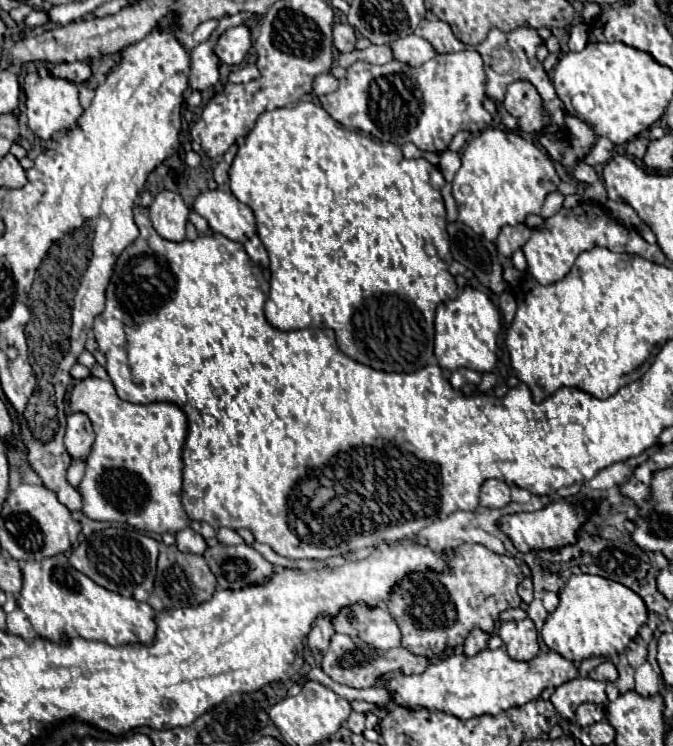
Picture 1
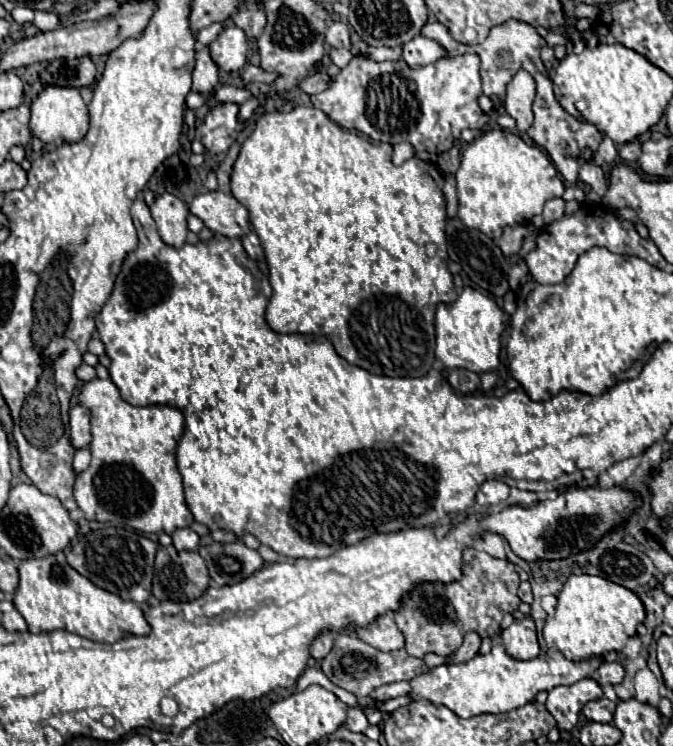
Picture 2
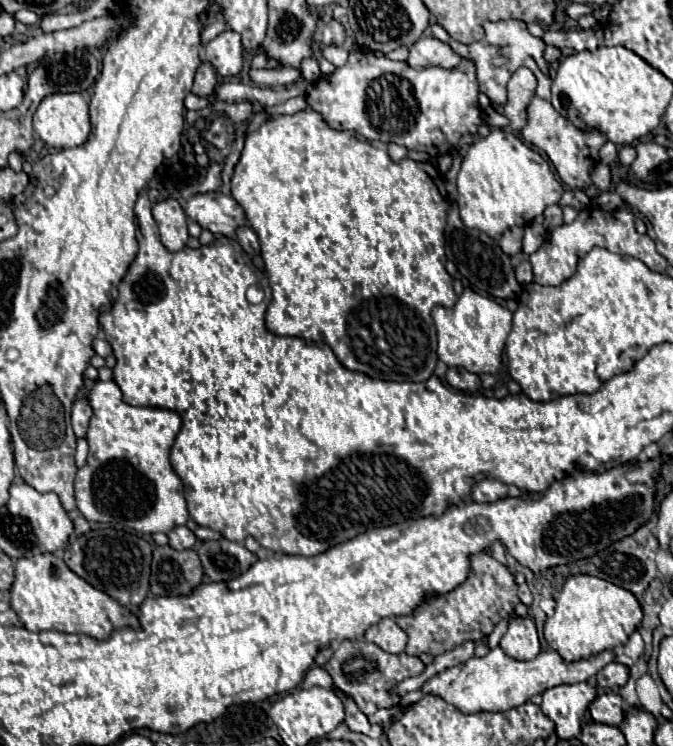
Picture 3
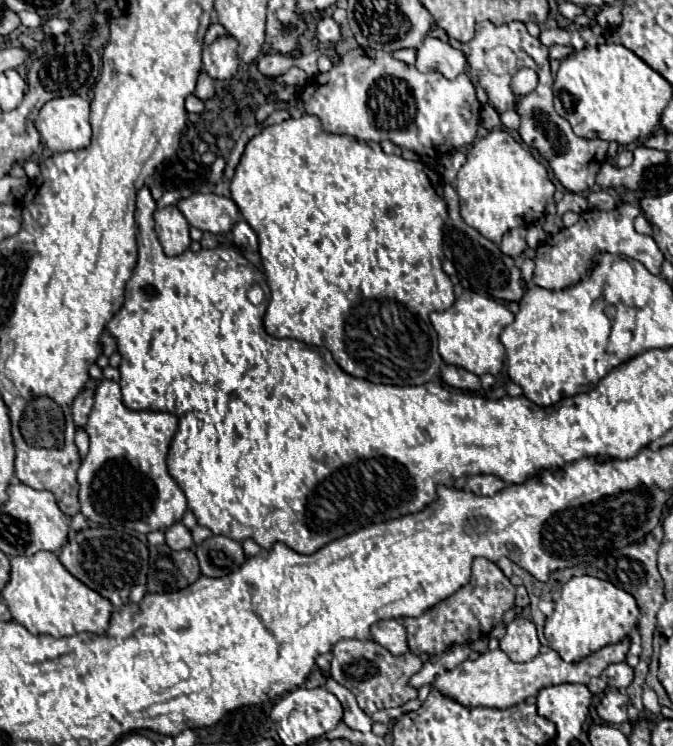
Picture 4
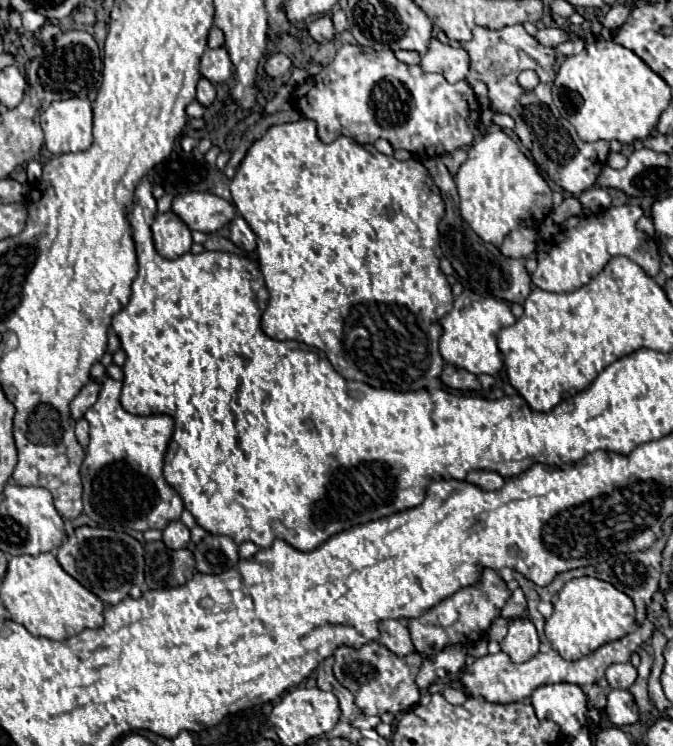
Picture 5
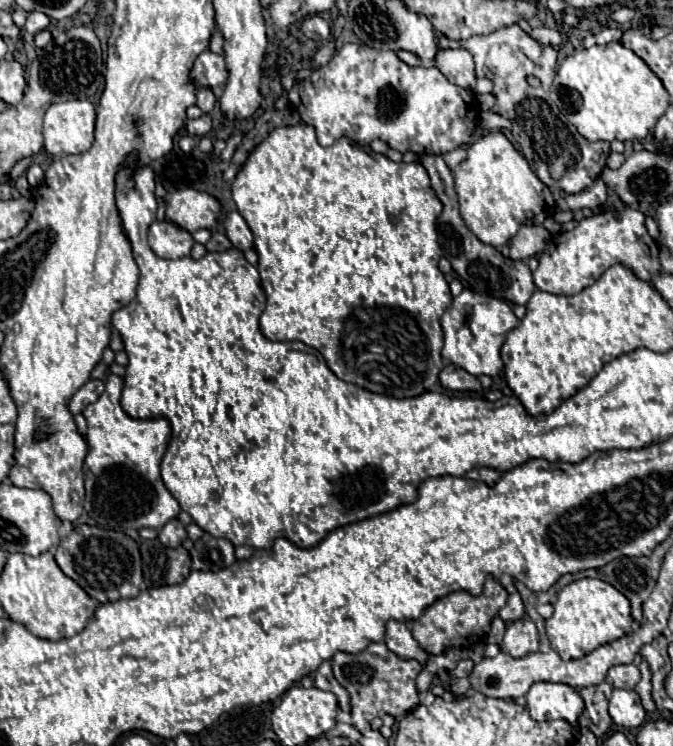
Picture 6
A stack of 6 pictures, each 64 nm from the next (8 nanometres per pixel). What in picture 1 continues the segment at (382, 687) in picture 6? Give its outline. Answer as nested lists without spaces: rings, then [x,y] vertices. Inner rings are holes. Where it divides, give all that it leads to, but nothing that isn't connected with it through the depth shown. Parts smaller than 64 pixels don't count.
[[[334,634],[330,638],[328,650],[324,652],[322,658],[322,670],[340,684],[352,686],[352,688],[370,688],[376,684],[376,678],[380,674],[392,672],[392,670],[402,670],[404,674],[421,674],[428,666],[428,660],[424,656],[410,654],[406,648],[398,646],[392,650],[376,650],[372,646],[368,646],[366,642],[362,642],[356,636],[348,636],[348,634]]]

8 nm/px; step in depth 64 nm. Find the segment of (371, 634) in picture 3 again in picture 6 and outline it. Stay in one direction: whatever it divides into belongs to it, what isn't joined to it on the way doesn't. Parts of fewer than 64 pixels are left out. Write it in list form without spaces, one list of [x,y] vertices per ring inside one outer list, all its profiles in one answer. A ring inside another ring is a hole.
[[[390,620],[386,624],[386,638],[384,638],[386,646],[398,656],[398,658],[414,658],[420,664],[426,664],[428,654],[418,646],[418,642],[412,638],[410,628],[404,622],[398,620]]]

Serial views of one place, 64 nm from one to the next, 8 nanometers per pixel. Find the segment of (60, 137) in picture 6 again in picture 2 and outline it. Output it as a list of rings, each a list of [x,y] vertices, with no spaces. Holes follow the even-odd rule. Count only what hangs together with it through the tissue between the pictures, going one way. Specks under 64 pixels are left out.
[[[42,86],[30,106],[30,130],[42,142],[54,142],[56,138],[66,140],[66,142],[80,140],[88,130],[88,108],[82,102],[78,88]]]

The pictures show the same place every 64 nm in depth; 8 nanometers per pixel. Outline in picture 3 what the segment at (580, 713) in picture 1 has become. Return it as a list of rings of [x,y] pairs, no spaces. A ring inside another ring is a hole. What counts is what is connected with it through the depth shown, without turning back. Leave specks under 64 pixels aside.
[[[604,692],[590,704],[590,712],[594,722],[618,726],[624,716],[624,700],[616,692]]]

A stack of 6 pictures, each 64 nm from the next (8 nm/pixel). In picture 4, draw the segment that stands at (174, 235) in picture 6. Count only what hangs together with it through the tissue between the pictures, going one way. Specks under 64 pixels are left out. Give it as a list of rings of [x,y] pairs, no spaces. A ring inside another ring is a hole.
[[[176,204],[158,208],[154,212],[154,220],[156,220],[158,240],[168,256],[178,256],[190,246],[188,222]]]

